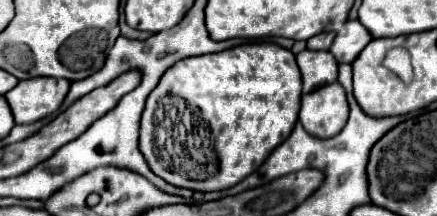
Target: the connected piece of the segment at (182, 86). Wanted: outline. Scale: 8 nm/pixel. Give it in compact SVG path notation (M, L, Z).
M272 42L240 44L224 52L176 62L150 92L140 122L140 152L162 180L198 192L226 190L254 172L292 132L302 98L296 56Z

